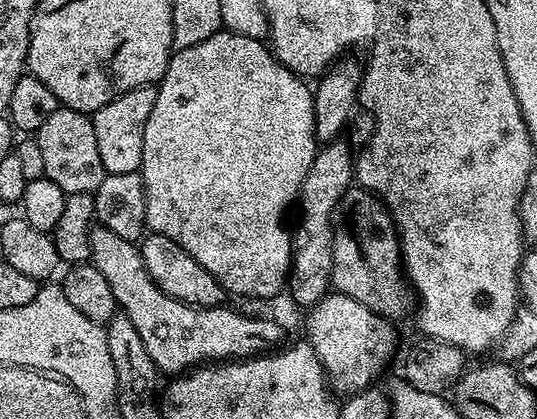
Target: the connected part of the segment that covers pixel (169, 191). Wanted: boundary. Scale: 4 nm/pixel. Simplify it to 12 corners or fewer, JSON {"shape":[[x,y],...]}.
{"shape":[[222,28],[176,50],[147,229],[274,297],[318,149],[309,83]]}

